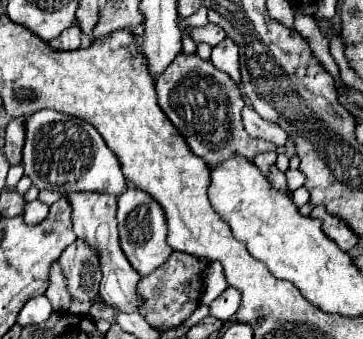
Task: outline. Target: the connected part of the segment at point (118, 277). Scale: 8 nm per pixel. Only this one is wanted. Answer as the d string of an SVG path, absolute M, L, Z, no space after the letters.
M73 193L69 195L69 201L73 205L73 231L79 239L83 239L99 257L101 271L103 271L103 281L99 287L99 295L103 301L109 305L121 309L123 313L139 313L143 305L143 297L137 293L137 285L141 281L141 275L131 267L131 263L125 259L125 253L119 245L119 235L117 235L117 219L115 219L115 209L117 209L117 197L109 197L103 193Z

